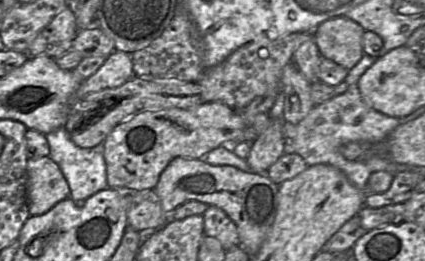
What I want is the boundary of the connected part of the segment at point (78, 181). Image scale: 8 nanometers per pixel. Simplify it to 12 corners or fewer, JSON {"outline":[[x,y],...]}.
{"outline":[[64,127],[45,136],[69,198],[108,187],[102,144],[80,148]]}

